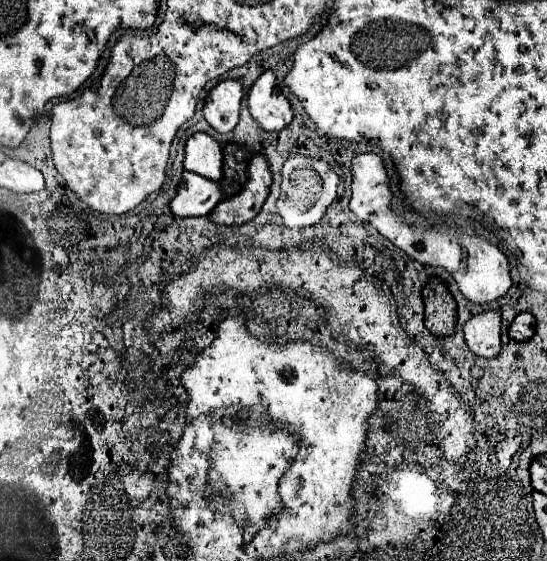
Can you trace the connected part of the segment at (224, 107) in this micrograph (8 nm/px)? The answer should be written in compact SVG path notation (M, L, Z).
M221 80L207 96L203 114L209 126L217 132L231 132L239 122L239 110L243 100L243 84L239 80Z

